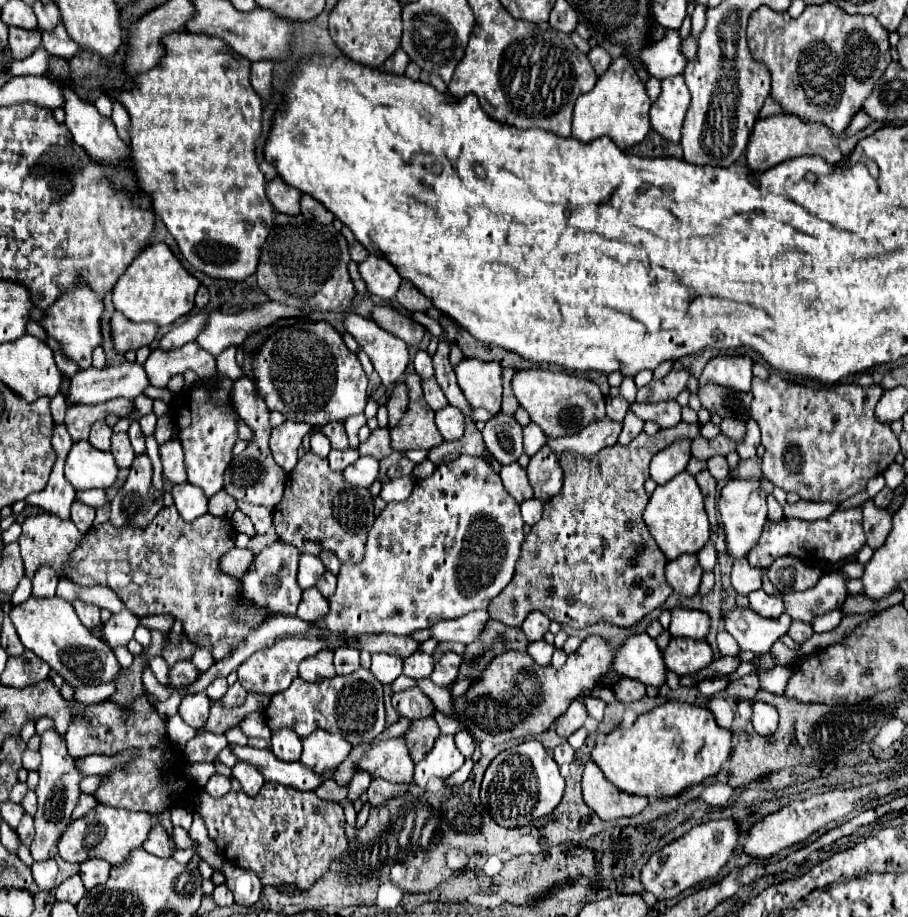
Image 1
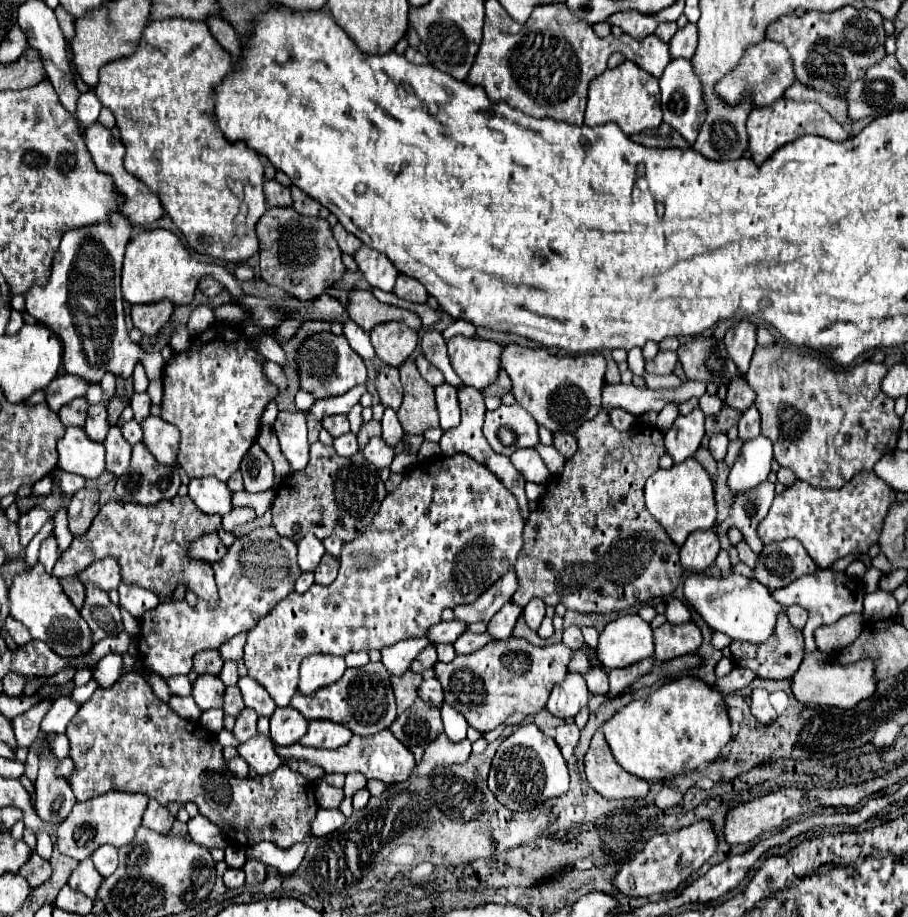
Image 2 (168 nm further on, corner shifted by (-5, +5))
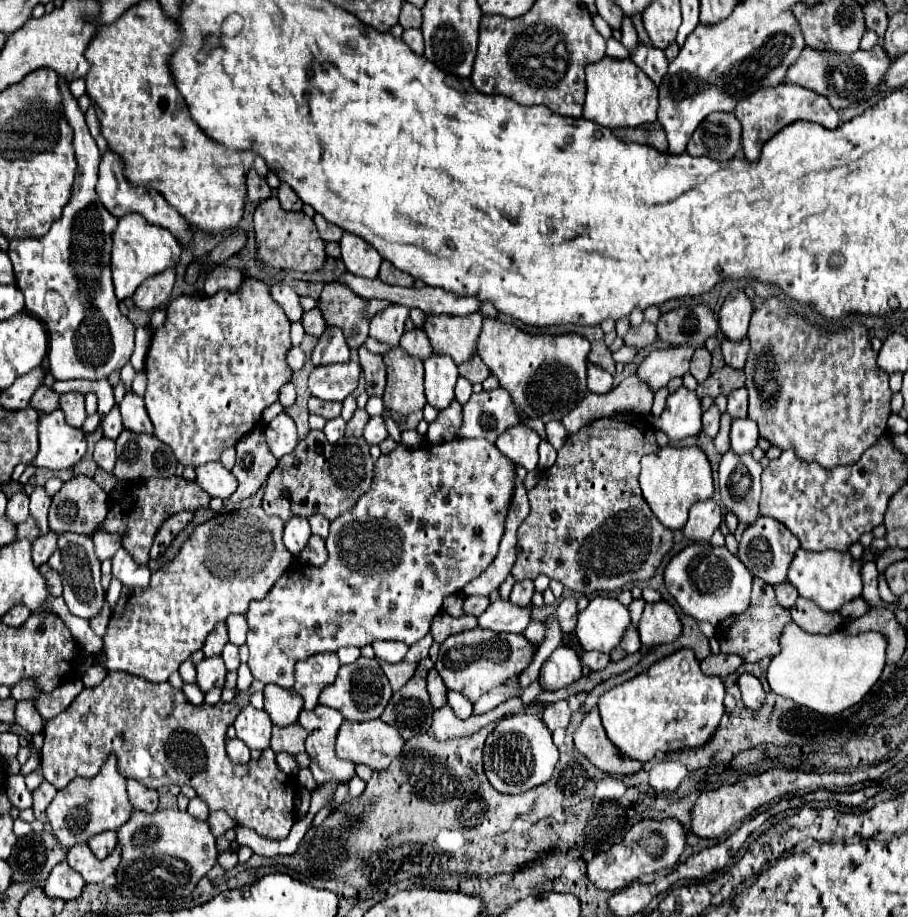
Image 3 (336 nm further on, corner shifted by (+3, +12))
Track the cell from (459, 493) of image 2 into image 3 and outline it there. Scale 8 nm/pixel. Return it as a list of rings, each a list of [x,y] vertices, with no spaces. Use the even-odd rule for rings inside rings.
[[[457,438],[449,440],[445,444],[431,444],[423,448],[405,448],[403,444],[397,444],[395,450],[389,454],[381,454],[381,458],[375,462],[373,470],[373,484],[369,492],[365,492],[357,504],[349,510],[337,516],[337,520],[331,520],[329,536],[327,536],[327,550],[329,558],[323,566],[301,566],[293,570],[293,566],[273,584],[271,592],[267,592],[261,600],[253,600],[253,604],[247,610],[247,622],[249,622],[249,634],[247,634],[247,646],[249,646],[249,668],[253,672],[253,678],[265,682],[265,684],[279,684],[283,688],[293,688],[295,684],[295,664],[299,660],[305,660],[319,652],[337,652],[343,646],[357,646],[363,648],[365,644],[371,644],[375,640],[401,640],[405,644],[413,644],[421,640],[431,626],[431,620],[441,610],[443,598],[449,594],[455,594],[463,590],[467,582],[477,578],[489,562],[499,552],[499,542],[503,538],[505,528],[505,516],[509,510],[509,502],[515,492],[515,464],[509,462],[507,456],[503,456],[489,440],[473,440],[473,438]]]

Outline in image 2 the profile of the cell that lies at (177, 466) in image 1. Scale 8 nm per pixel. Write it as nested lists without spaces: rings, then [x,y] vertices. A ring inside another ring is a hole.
[[[149,415],[141,427],[143,443],[149,447],[153,457],[165,465],[177,465],[177,427],[153,415]]]

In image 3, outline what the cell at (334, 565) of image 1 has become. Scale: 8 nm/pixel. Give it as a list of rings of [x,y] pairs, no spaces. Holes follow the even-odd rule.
[[[309,516],[309,524],[311,524],[311,532],[313,534],[319,534],[321,538],[327,538],[329,520],[325,520],[325,516]]]

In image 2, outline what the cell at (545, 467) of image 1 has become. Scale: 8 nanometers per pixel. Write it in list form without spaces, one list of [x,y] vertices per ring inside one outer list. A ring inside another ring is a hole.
[[[557,431],[557,433],[553,435],[553,447],[555,447],[555,449],[561,453],[561,457],[567,461],[569,457],[575,455],[575,451],[577,451],[577,441],[575,441],[575,437],[573,437],[571,433]]]

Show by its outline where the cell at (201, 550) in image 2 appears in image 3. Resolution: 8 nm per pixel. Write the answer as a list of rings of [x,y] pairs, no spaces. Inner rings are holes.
[[[177,512],[173,516],[169,516],[169,520],[165,520],[165,524],[161,524],[161,528],[157,530],[157,536],[153,540],[153,548],[151,548],[151,558],[159,558],[159,554],[171,544],[171,540],[181,532],[181,528],[193,518],[193,512]]]

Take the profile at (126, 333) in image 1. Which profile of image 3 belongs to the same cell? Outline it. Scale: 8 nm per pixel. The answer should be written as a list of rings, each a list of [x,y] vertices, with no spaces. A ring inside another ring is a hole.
[[[175,270],[161,272],[161,276],[153,276],[153,280],[145,280],[145,284],[141,284],[141,288],[137,288],[137,292],[133,294],[135,306],[151,312],[157,306],[165,304],[171,298],[173,282],[175,282]]]

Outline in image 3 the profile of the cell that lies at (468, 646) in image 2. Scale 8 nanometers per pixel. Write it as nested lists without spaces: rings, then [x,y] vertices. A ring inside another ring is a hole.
[[[497,598],[489,608],[479,616],[479,626],[495,632],[523,632],[531,622],[533,604],[521,608],[509,600]]]

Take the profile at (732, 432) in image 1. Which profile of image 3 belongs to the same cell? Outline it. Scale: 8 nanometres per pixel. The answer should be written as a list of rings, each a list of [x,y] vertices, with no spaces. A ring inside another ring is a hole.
[[[745,338],[745,340],[741,340],[741,344],[733,344],[731,340],[723,340],[721,350],[723,350],[725,364],[729,364],[733,368],[743,368],[745,358],[747,358],[747,350],[749,350],[749,340]]]

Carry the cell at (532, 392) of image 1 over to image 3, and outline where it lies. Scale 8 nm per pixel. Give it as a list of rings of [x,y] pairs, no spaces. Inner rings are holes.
[[[485,316],[477,354],[529,418],[541,418],[543,422],[561,420],[587,394],[589,342],[579,334],[537,336]]]

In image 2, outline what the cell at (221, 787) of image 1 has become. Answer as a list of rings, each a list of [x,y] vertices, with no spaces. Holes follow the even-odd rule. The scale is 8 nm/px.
[[[233,757],[227,765],[229,765],[229,771],[235,777],[247,777],[247,773],[249,773],[249,767],[247,767],[247,763],[241,757]]]

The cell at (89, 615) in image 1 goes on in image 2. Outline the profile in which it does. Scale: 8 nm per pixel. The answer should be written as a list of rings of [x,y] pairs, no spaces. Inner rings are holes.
[[[65,577],[65,579],[61,579],[61,585],[63,585],[63,591],[67,593],[67,597],[73,599],[73,605],[77,609],[81,609],[81,603],[85,603],[85,587],[83,587],[83,583],[79,583],[77,577]]]

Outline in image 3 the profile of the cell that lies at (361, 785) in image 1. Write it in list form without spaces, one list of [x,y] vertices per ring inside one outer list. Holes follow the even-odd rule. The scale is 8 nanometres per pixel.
[[[325,784],[317,792],[313,792],[313,798],[311,798],[311,814],[317,814],[327,804],[331,792],[333,792],[333,786],[331,784]]]

